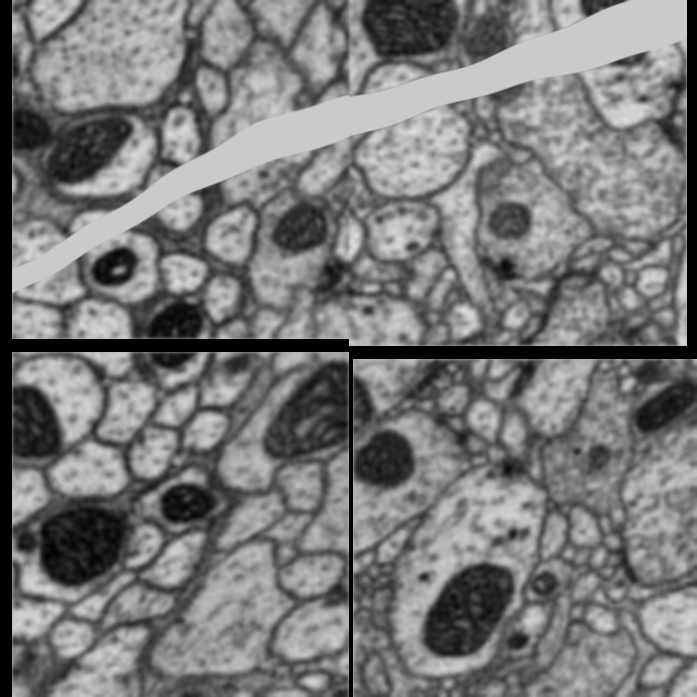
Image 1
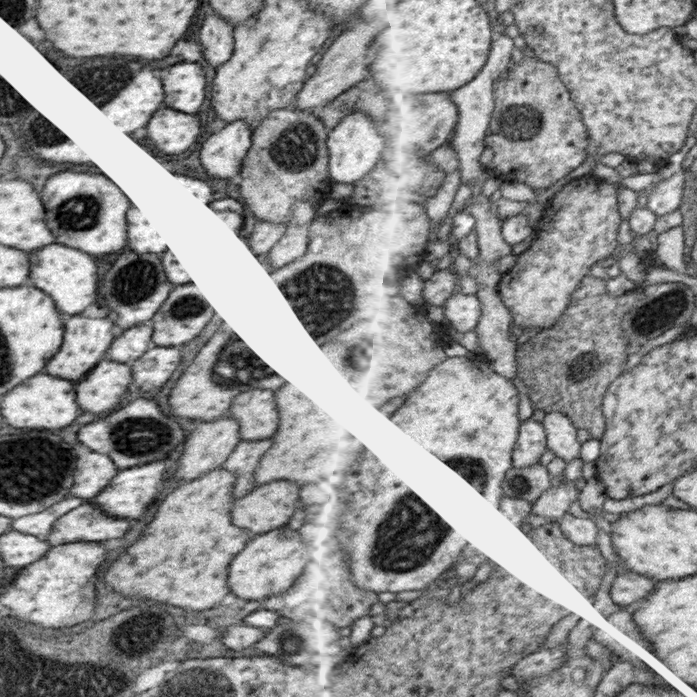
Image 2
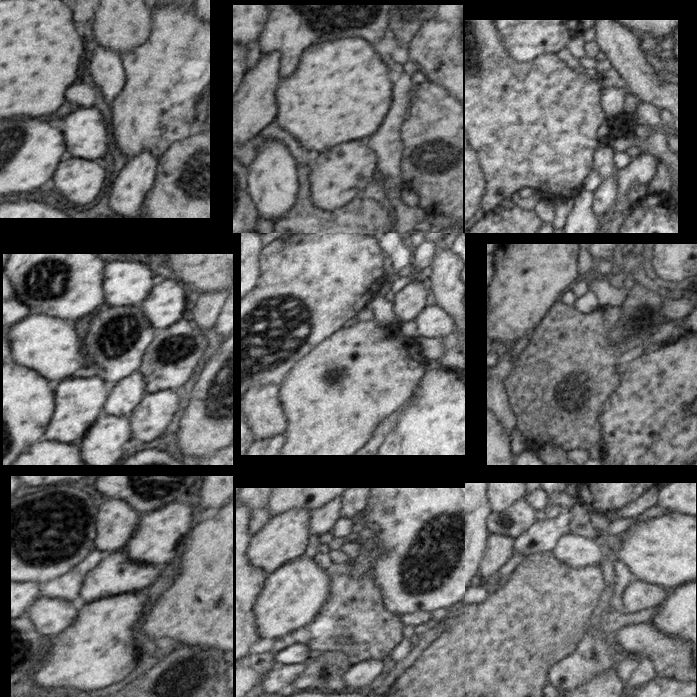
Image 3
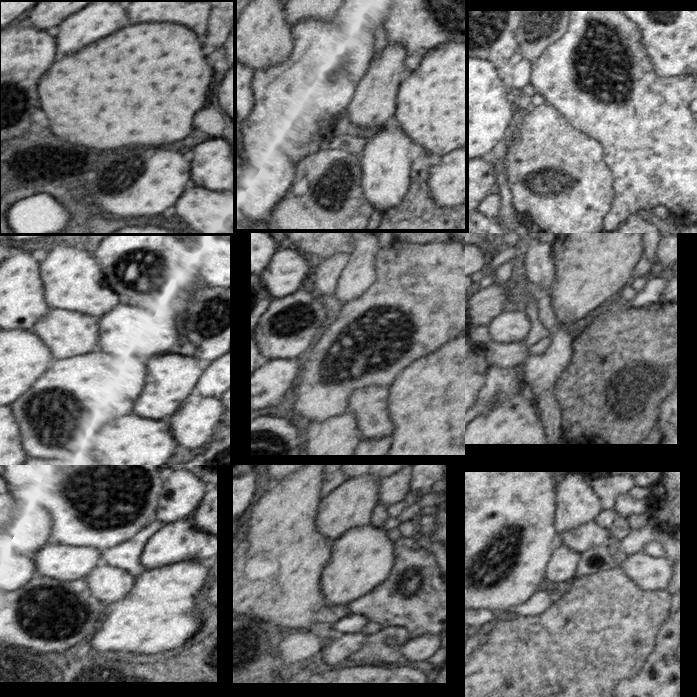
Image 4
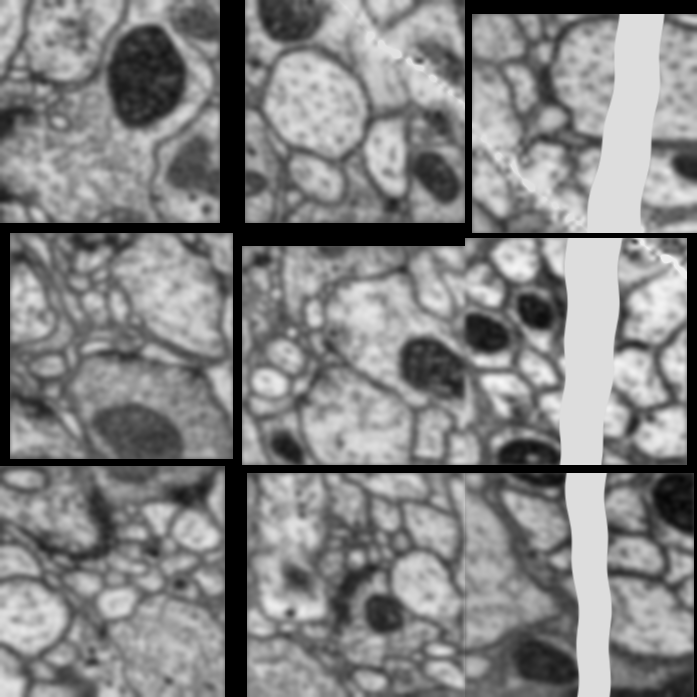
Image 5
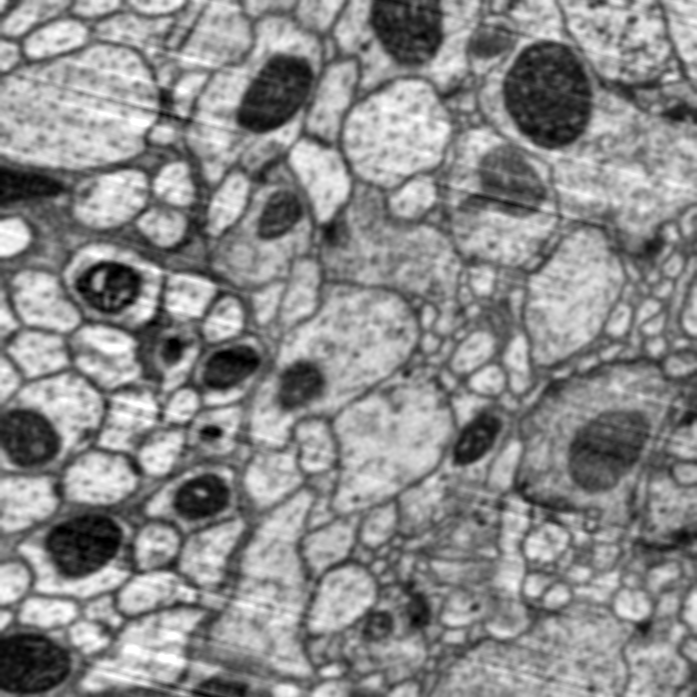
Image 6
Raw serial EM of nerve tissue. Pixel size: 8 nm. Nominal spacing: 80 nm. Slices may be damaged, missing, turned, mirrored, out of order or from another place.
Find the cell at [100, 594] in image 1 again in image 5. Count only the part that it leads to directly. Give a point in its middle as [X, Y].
[679, 565]

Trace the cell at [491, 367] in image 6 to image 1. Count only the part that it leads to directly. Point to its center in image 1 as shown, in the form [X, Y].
[483, 417]

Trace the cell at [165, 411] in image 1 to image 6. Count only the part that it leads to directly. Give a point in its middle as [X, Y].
[182, 407]

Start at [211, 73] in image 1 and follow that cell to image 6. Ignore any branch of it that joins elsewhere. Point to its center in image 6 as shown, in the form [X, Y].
[190, 86]

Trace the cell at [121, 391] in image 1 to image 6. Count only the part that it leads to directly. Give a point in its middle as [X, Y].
[133, 414]

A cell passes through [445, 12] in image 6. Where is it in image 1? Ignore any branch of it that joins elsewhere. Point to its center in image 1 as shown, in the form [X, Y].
[391, 15]

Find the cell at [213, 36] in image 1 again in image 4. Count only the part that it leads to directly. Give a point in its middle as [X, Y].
[264, 39]

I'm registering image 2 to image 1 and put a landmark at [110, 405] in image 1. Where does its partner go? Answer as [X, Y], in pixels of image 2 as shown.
[62, 339]

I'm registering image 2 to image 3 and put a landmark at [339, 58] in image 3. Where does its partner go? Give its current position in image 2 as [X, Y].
[442, 4]

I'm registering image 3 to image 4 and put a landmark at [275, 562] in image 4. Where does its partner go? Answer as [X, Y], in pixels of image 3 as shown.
[223, 584]

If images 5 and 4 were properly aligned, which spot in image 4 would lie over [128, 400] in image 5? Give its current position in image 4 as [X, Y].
[645, 353]

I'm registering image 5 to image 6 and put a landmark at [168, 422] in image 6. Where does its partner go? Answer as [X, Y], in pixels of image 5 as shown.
[548, 383]

